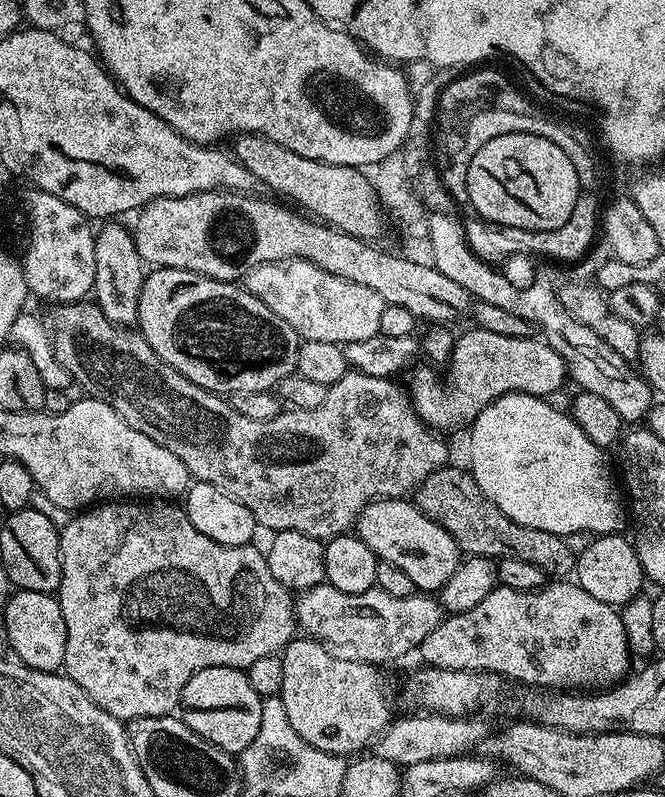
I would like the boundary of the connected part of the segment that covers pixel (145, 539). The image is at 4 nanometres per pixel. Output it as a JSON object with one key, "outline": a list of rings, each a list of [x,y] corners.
{"outline":[[[104,502],[99,506],[89,507],[79,514],[73,515],[68,523],[59,529],[60,533],[60,586],[58,599],[62,618],[66,618],[66,658],[63,671],[102,710],[106,710],[114,718],[137,720],[147,716],[171,716],[180,707],[182,690],[186,690],[186,682],[198,670],[206,670],[210,666],[226,666],[247,670],[258,658],[275,656],[297,635],[296,610],[293,593],[281,586],[278,578],[270,574],[268,557],[252,544],[242,546],[222,546],[214,542],[214,538],[206,538],[202,530],[197,530],[194,522],[190,522],[187,512],[176,502]]]}

